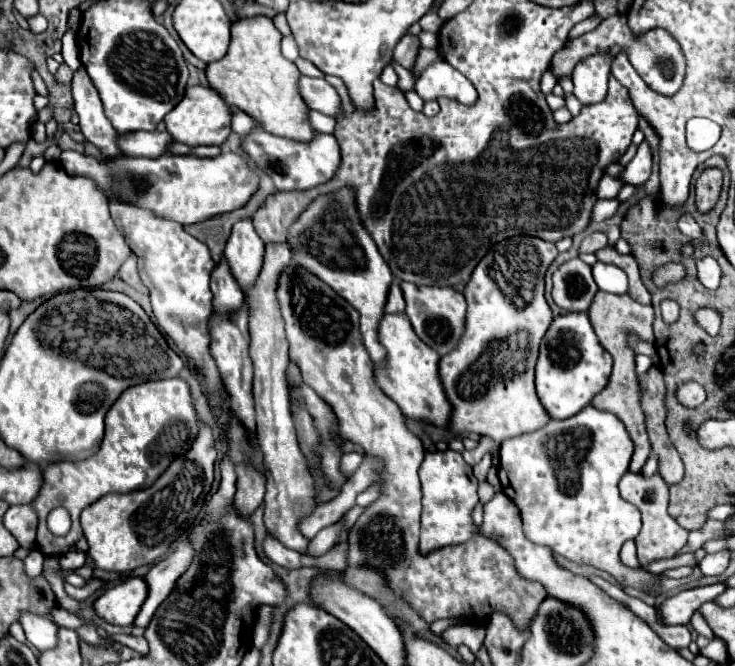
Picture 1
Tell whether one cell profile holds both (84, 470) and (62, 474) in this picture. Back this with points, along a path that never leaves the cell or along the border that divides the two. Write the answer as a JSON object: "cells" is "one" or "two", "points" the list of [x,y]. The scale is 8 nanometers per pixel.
{"cells":"one","points":[[74,473]]}

